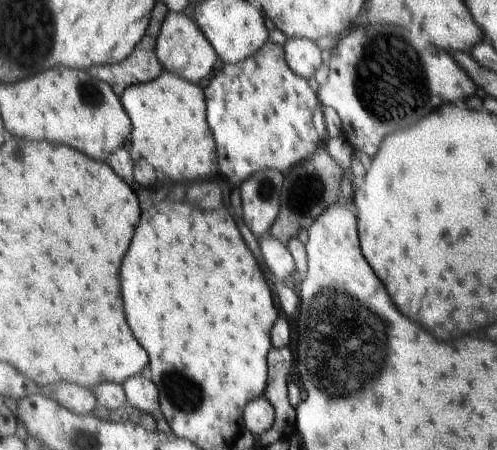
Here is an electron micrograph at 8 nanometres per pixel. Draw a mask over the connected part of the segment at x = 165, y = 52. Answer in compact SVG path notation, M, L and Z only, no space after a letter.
M169 11L158 36L155 54L165 71L181 76L183 80L199 85L201 80L211 79L219 67L219 57L200 28L186 14Z

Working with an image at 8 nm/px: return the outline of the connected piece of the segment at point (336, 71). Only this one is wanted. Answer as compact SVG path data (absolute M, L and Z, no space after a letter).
M372 24L372 26L360 26L356 28L356 25L350 29L346 34L338 38L338 44L332 49L329 53L326 54L326 62L330 67L330 74L328 74L328 80L324 86L320 86L317 98L319 103L323 107L329 106L333 108L339 115L342 122L341 135L342 138L348 143L351 144L354 152L362 150L365 154L370 156L372 159L373 156L378 152L382 140L389 134L394 132L394 124L400 126L400 128L406 128L406 126L412 126L414 122L418 122L420 118L424 118L426 114L430 114L434 108L440 108L442 104L446 102L454 102L456 98L466 98L470 94L474 94L474 90L477 90L475 82L467 75L465 70L462 70L458 63L451 57L451 52L448 54L448 51L440 50L440 48L434 48L432 44L424 42L422 38L418 36L412 36L408 32L408 28L400 28L400 26L386 26L386 24Z

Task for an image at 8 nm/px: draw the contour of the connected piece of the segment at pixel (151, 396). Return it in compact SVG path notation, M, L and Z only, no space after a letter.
M147 372L133 375L123 385L127 392L128 403L134 405L140 411L150 413L156 418L157 429L164 433L170 433L168 422L164 419L159 406L159 393Z

